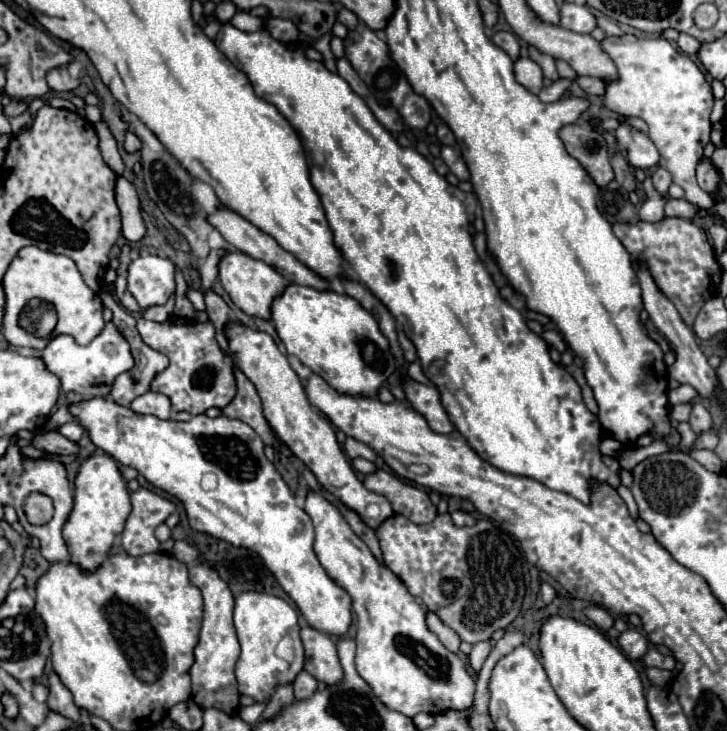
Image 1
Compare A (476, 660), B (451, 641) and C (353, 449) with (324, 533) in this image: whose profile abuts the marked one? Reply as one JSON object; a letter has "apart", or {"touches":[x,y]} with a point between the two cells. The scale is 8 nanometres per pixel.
{"A":{"touches":[470,670]},"B":{"touches":[437,636]},"C":"apart"}

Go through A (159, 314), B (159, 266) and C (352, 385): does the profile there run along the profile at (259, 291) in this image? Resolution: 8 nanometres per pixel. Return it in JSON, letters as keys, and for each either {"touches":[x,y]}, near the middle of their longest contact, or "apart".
{"A":"apart","B":"apart","C":{"touches":[275,298]}}

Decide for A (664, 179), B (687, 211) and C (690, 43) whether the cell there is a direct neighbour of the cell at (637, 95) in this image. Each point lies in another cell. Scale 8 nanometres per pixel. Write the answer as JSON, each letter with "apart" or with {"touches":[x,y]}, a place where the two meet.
{"A":{"touches":[668,171]},"B":{"touches":[691,203]},"C":{"touches":[683,52]}}

